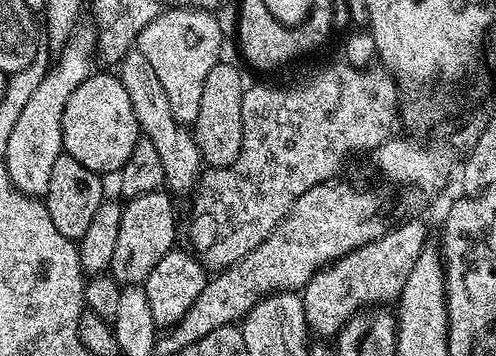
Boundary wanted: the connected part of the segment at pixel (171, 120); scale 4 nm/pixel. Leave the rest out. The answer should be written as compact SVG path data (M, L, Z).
M138 48L131 49L126 56L120 58L117 76L125 92L129 92L129 104L133 104L133 116L137 116L142 137L153 140L153 145L161 156L161 164L165 167L164 183L168 187L194 187L204 169L204 160L199 155L194 133L179 122L177 116L173 116L173 108L169 108L169 96L165 96L165 87L157 77L157 71L149 64L149 59Z

